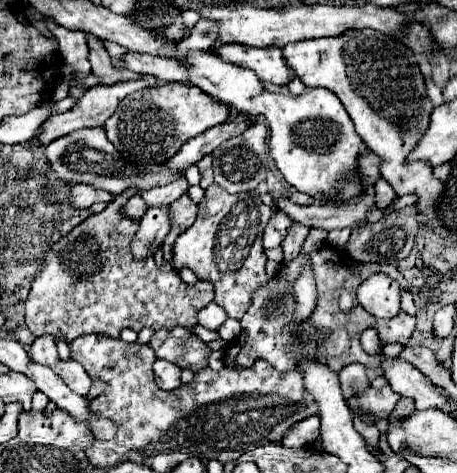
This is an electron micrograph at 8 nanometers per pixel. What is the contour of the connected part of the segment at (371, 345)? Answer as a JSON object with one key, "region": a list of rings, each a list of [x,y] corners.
{"region":[[[365,330],[363,334],[361,334],[361,346],[365,348],[365,352],[369,352],[369,354],[377,354],[377,352],[381,352],[379,350],[379,338],[377,338],[377,332],[375,330]]]}

